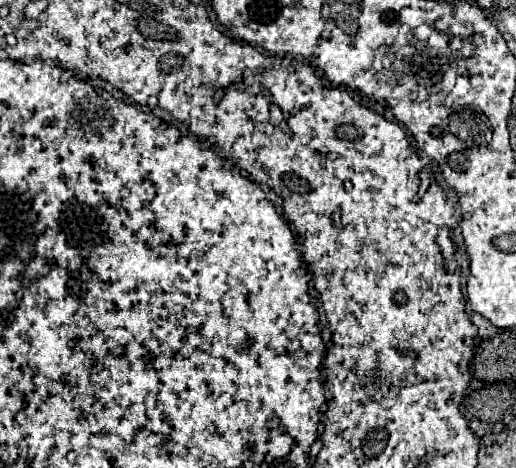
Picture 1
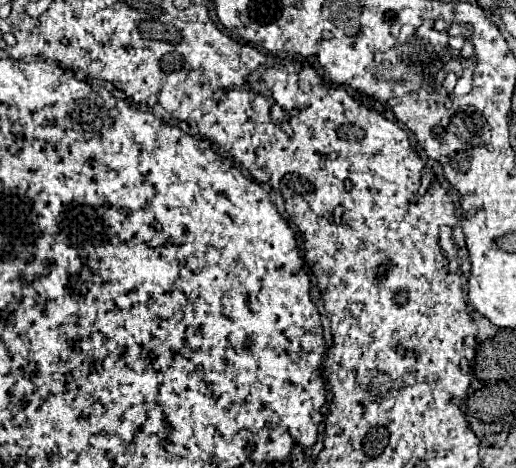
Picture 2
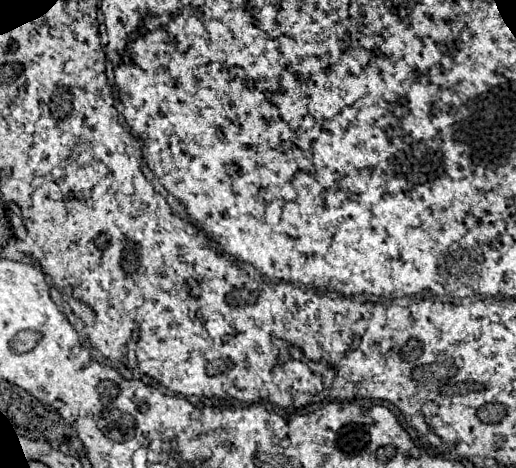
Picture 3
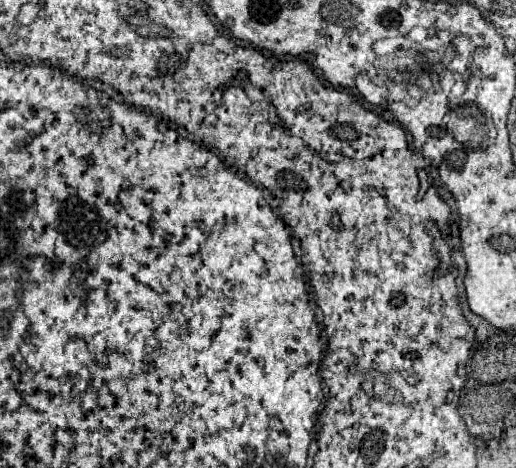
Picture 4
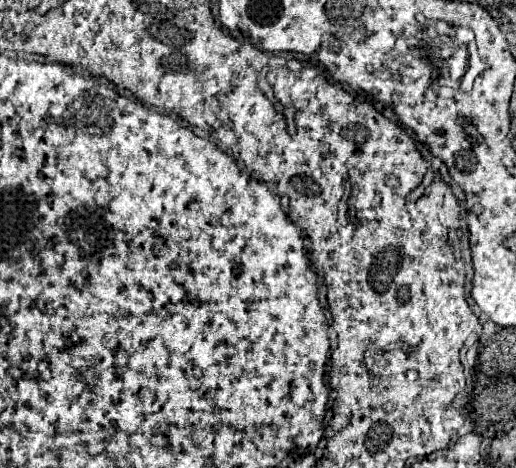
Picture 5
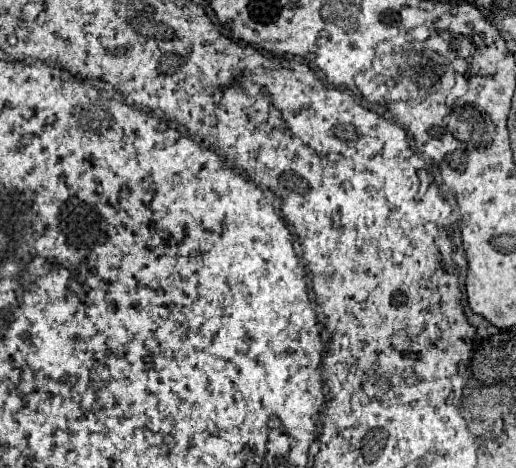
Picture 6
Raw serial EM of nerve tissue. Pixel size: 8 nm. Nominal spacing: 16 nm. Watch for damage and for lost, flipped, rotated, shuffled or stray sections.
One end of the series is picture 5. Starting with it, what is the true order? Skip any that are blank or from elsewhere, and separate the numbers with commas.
5, 3, 2, 1, 6, 4

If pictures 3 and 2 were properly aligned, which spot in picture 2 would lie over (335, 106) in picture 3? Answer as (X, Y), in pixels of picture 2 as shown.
(132, 314)

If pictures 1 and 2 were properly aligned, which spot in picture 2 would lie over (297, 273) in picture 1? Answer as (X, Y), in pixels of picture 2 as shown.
(297, 273)

